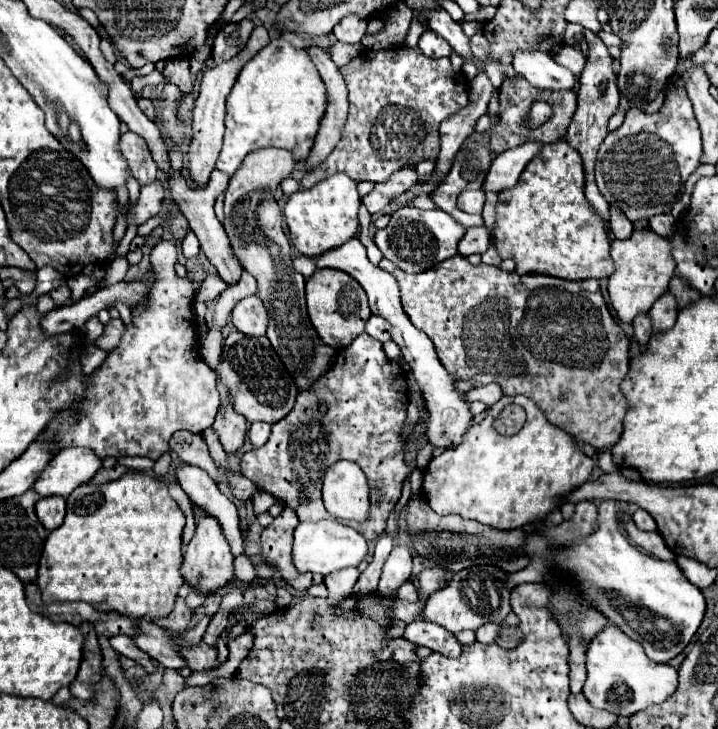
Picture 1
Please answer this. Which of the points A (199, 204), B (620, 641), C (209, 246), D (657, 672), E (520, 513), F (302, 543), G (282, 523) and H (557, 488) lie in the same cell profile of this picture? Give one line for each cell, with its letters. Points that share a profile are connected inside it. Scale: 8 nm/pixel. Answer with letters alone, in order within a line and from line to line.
A C
B D
E H
F
G

